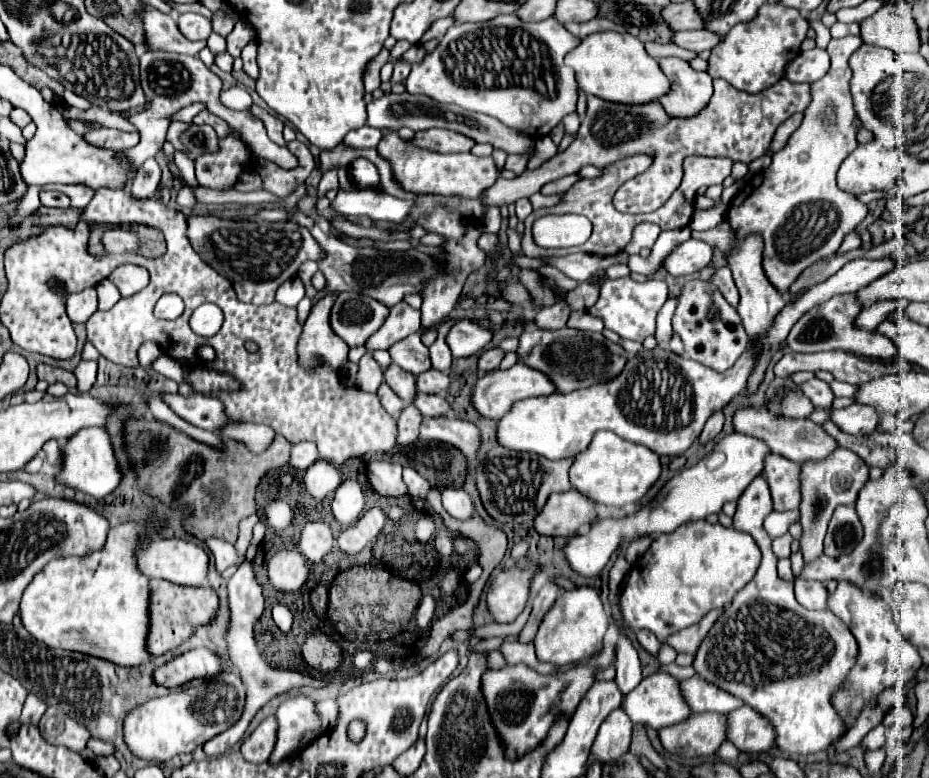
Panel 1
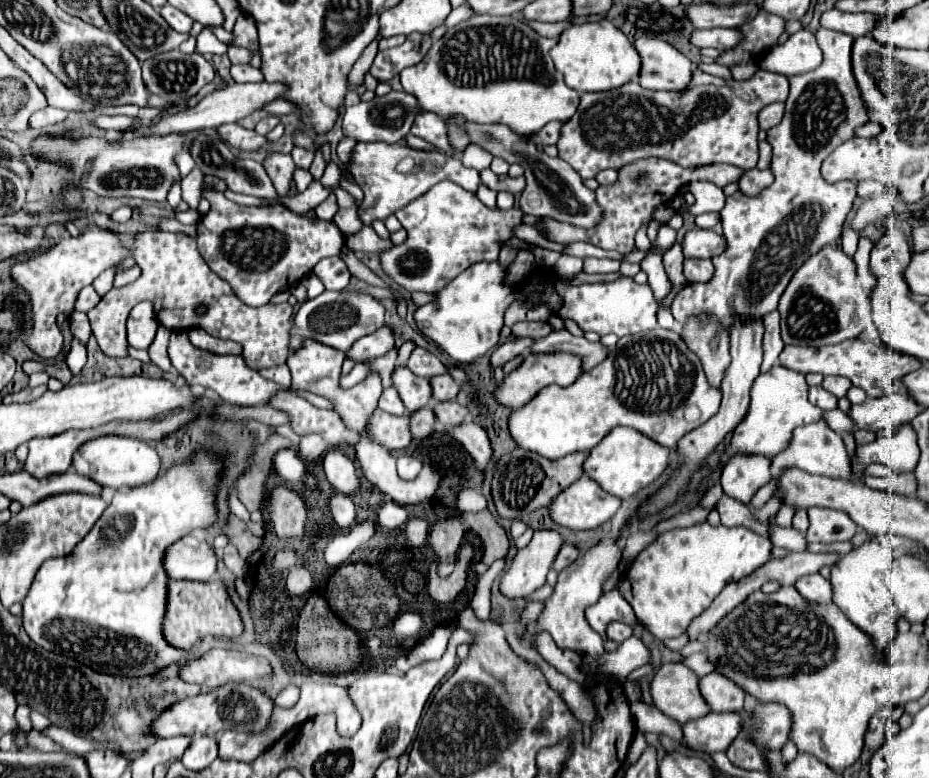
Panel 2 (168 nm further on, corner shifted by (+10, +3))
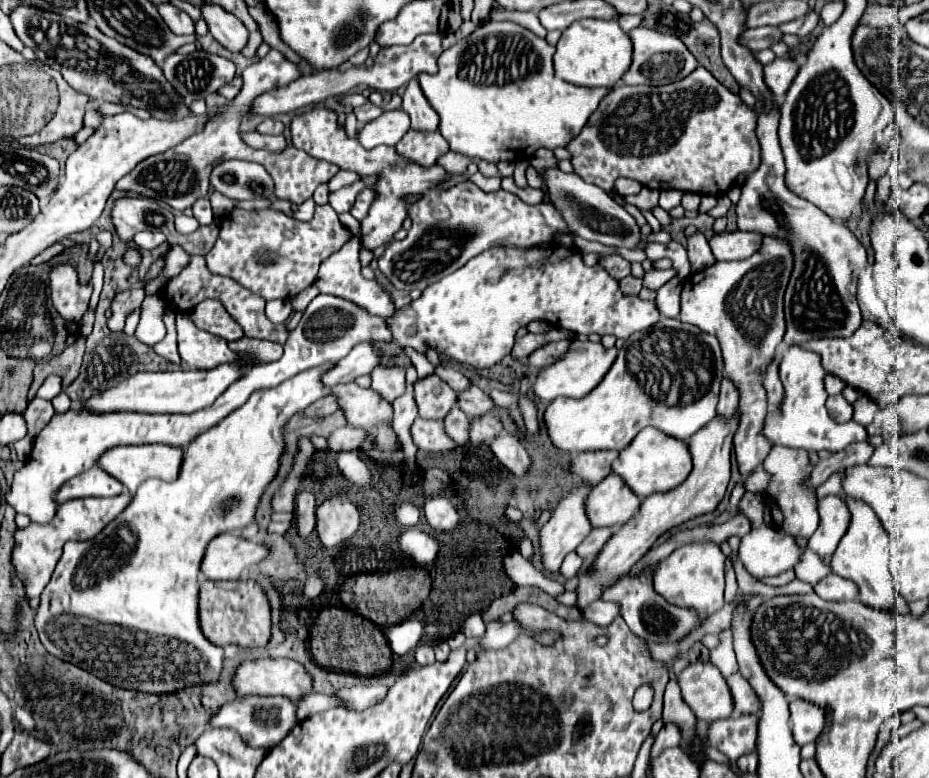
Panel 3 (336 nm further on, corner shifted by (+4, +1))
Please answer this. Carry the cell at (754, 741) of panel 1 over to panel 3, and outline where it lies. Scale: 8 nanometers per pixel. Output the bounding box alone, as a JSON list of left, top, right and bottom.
[789,699,825,747]

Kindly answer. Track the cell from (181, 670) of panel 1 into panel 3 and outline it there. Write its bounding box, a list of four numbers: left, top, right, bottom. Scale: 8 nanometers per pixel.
[233,659,311,701]

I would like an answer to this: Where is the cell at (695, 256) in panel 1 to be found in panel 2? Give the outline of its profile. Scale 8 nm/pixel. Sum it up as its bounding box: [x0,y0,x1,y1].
[681,229,727,259]

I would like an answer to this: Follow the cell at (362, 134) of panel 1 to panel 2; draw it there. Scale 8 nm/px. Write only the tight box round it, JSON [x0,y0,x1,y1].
[321,161,342,189]

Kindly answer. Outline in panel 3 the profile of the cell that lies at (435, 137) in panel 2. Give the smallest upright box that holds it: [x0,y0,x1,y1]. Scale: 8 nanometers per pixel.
[403,79,439,131]

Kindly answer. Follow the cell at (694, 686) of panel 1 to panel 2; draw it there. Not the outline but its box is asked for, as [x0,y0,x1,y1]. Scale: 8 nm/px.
[701,673,745,711]

